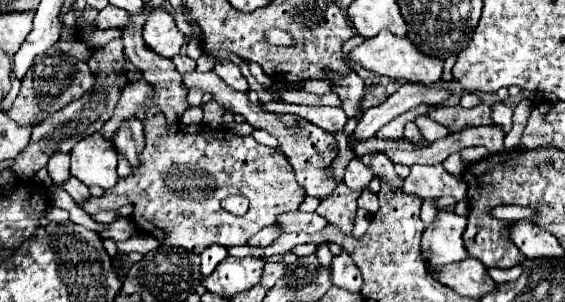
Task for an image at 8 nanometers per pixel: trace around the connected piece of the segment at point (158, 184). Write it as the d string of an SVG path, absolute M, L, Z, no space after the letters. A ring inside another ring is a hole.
M149 108L139 174L119 180L101 198L91 196L83 202L81 208L89 216L135 204L131 218L139 232L155 236L163 246L181 246L193 254L201 254L211 244L247 244L263 226L277 222L281 214L297 210L303 202L305 190L295 182L291 166L279 150L257 144L253 136L237 136L227 128L171 124L161 132L161 124L165 124L161 110ZM233 194L249 198L245 216L233 216L221 208L221 200Z

